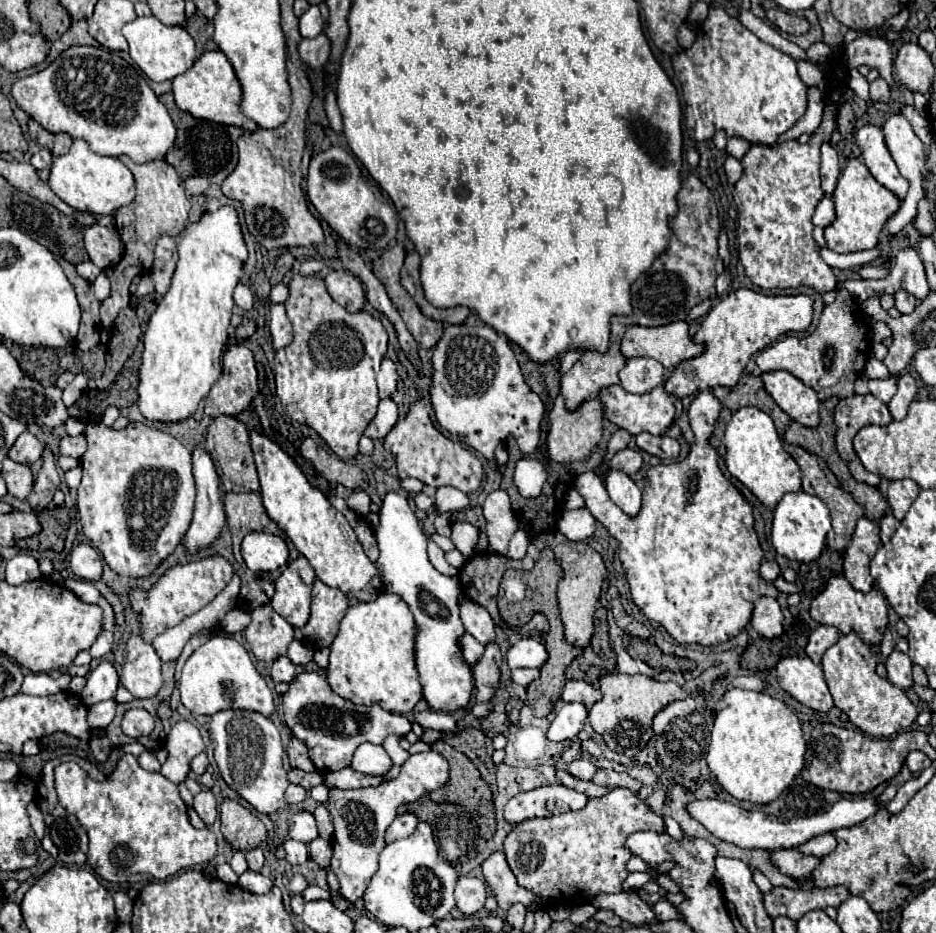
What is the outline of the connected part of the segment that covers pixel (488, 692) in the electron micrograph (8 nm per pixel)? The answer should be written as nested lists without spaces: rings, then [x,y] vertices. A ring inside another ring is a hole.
[[[487,643],[483,655],[473,667],[473,677],[477,685],[477,701],[473,705],[475,717],[485,717],[489,713],[489,699],[499,685],[499,665],[501,665],[501,649],[497,643]]]

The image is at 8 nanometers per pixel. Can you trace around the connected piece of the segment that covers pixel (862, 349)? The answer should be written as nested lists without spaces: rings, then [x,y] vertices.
[[[847,289],[837,291],[837,299],[833,305],[827,305],[821,313],[819,325],[811,335],[797,337],[789,335],[783,341],[773,343],[757,355],[757,365],[761,371],[779,371],[785,369],[801,379],[805,385],[817,391],[819,399],[825,401],[831,395],[851,397],[855,379],[863,373],[867,363],[867,319],[855,313],[855,301],[851,299]]]

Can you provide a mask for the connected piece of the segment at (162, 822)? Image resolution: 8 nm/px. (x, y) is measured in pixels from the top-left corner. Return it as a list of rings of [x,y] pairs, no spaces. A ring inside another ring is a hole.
[[[129,753],[121,757],[113,775],[103,783],[89,779],[89,775],[83,769],[79,769],[77,763],[61,763],[55,769],[55,789],[59,795],[59,803],[69,813],[73,813],[87,831],[89,835],[87,863],[105,881],[111,883],[165,881],[167,877],[179,873],[181,869],[191,869],[195,865],[209,863],[217,855],[215,835],[209,829],[199,831],[189,823],[187,807],[179,797],[179,787],[161,773],[151,773],[139,767],[137,759]]]

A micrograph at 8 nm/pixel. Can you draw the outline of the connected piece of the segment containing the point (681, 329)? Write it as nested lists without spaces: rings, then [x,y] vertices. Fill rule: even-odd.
[[[675,321],[663,327],[627,327],[621,341],[623,357],[653,357],[663,367],[673,369],[683,359],[703,353],[703,345],[695,345],[689,337],[685,321]]]

